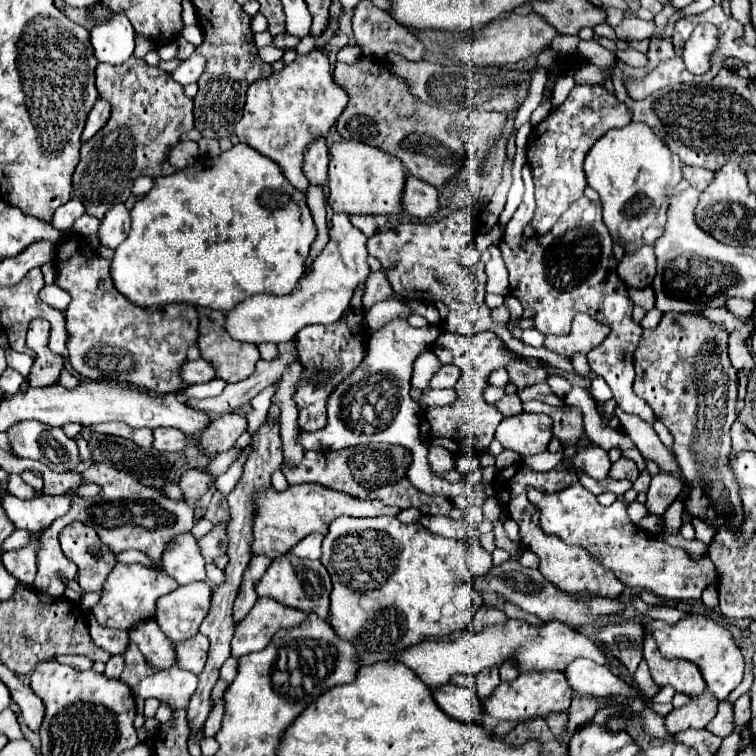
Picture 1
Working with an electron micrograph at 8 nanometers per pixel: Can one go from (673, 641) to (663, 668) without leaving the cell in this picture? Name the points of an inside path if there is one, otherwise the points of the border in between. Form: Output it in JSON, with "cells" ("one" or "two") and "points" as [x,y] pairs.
{"cells":"two","points":[[645,632],[651,632],[654,635],[659,651],[664,655],[664,658],[690,660],[690,662],[693,662],[700,668],[706,687]]}

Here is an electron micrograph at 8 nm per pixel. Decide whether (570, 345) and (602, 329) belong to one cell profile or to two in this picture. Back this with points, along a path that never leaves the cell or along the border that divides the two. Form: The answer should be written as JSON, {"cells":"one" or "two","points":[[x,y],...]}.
{"cells":"one","points":[[584,338]]}

